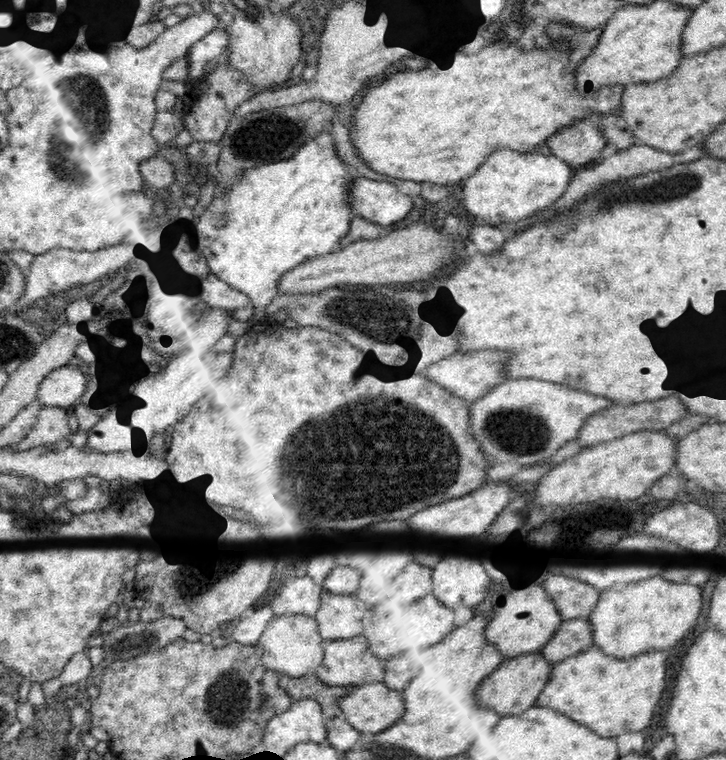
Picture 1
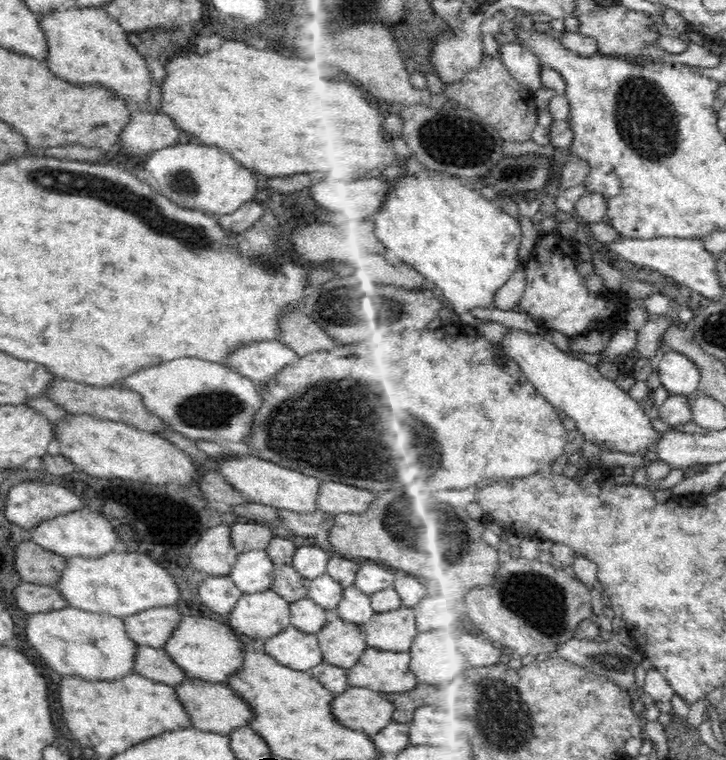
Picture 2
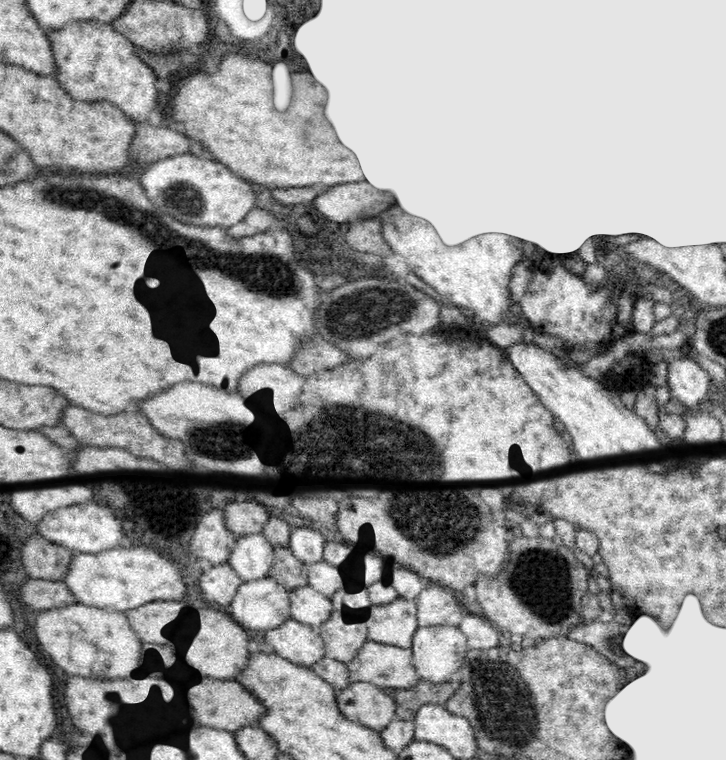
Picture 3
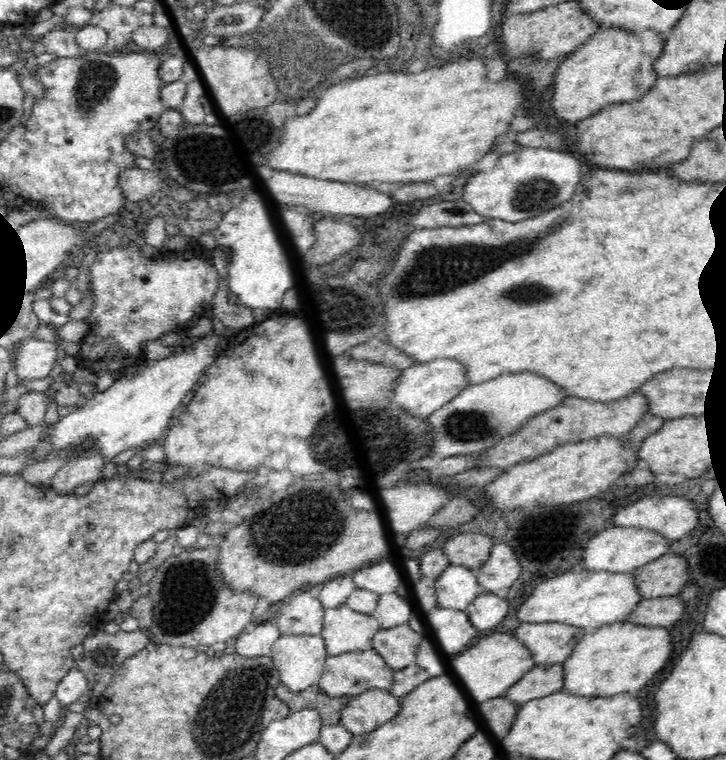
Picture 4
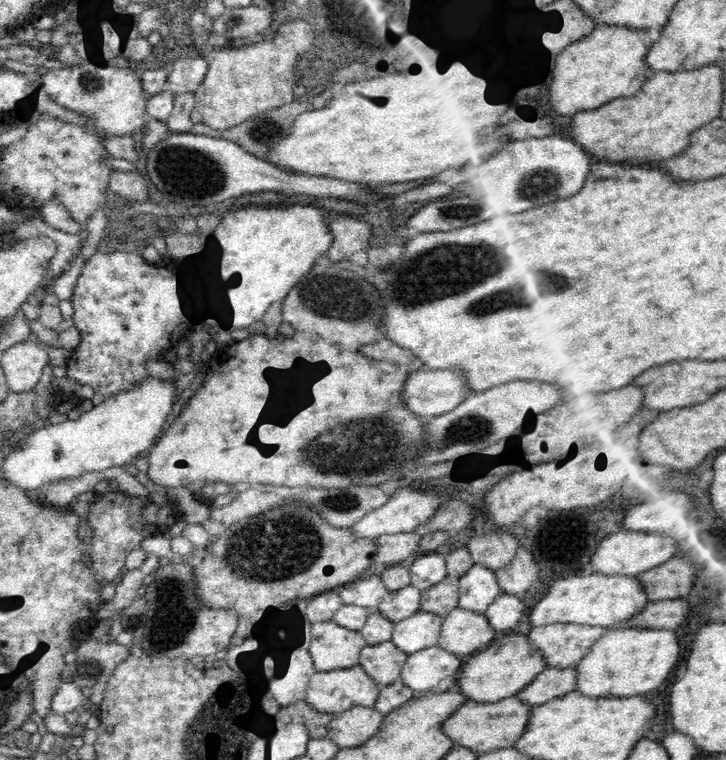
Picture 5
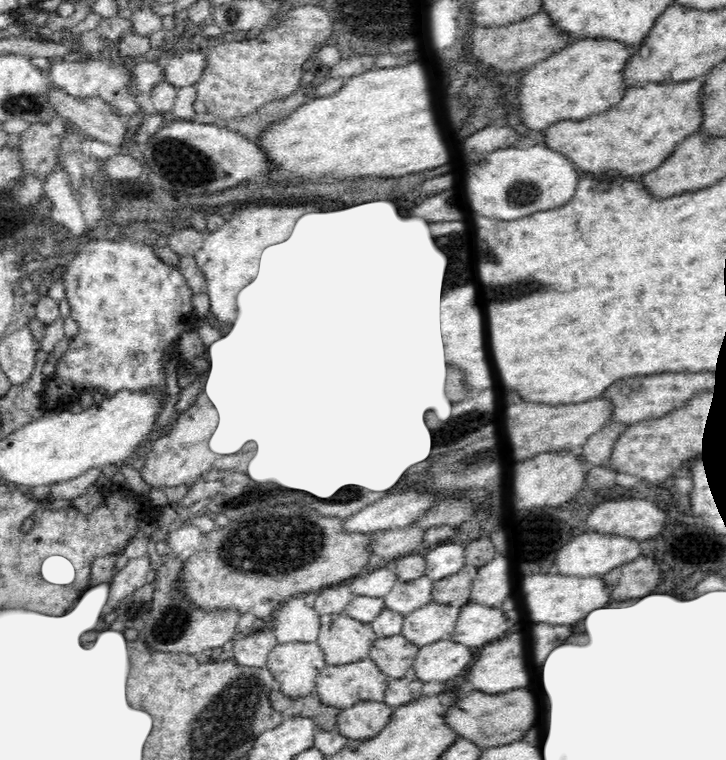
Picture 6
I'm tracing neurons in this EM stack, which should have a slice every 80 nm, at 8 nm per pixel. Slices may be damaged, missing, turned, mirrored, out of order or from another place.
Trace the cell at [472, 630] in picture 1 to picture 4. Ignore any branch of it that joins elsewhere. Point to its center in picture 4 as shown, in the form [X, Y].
[429, 730]

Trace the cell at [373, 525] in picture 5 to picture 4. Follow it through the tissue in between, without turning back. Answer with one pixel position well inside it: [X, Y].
[402, 510]

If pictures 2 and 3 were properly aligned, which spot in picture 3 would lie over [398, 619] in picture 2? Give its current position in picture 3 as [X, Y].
[398, 611]

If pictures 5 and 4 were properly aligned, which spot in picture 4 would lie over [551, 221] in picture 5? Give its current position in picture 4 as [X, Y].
[547, 230]

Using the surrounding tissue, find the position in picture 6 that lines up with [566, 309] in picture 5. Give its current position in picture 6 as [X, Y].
[552, 318]

